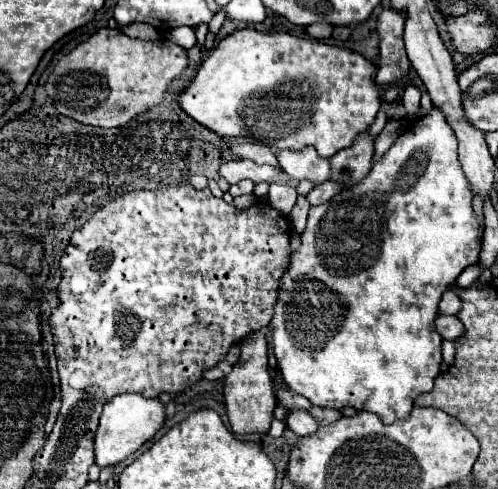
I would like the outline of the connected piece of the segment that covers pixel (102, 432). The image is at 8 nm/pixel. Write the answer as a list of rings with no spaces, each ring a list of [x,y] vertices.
[[[138,394],[114,396],[102,410],[100,426],[94,438],[96,464],[100,468],[116,466],[120,460],[126,460],[132,452],[136,452],[144,442],[148,442],[164,424],[164,404],[158,398],[144,398]]]

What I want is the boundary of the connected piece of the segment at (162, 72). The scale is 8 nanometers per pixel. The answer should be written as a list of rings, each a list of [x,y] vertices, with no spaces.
[[[100,28],[86,42],[66,54],[46,82],[56,110],[82,124],[118,128],[164,100],[168,84],[188,66],[182,46],[128,38],[116,28]]]

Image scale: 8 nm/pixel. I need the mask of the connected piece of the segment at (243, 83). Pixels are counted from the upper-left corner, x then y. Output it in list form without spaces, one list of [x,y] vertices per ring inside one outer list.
[[[236,30],[234,34],[224,38],[210,52],[210,56],[200,66],[196,78],[192,80],[192,84],[186,88],[186,92],[180,96],[178,102],[184,108],[184,112],[188,112],[188,116],[192,116],[196,122],[204,124],[206,128],[214,130],[220,136],[248,136],[248,138],[252,138],[256,142],[264,142],[264,144],[270,144],[274,148],[292,148],[292,150],[300,150],[304,146],[314,146],[320,156],[330,158],[338,150],[352,146],[356,134],[364,132],[374,122],[374,118],[378,114],[378,108],[380,108],[380,92],[378,92],[376,82],[374,82],[374,74],[376,74],[376,66],[372,62],[368,62],[362,54],[350,52],[346,48],[314,42],[312,38],[296,38],[296,36],[280,34],[280,32],[276,32],[276,34],[264,34],[264,32],[258,32],[258,30]]]

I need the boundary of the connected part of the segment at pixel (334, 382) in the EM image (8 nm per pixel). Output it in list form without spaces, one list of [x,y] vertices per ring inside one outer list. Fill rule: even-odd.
[[[434,108],[428,116],[420,118],[418,122],[410,124],[410,130],[402,132],[396,142],[390,146],[390,150],[372,164],[370,172],[352,188],[342,190],[340,194],[332,196],[328,202],[320,206],[312,206],[308,214],[308,224],[306,230],[300,234],[300,246],[292,252],[290,266],[280,278],[280,290],[278,290],[278,302],[274,304],[274,316],[272,316],[272,348],[274,356],[278,360],[278,368],[282,372],[282,378],[286,386],[296,392],[306,396],[314,406],[322,408],[346,408],[352,406],[356,410],[366,410],[378,414],[386,424],[392,424],[396,420],[406,420],[412,412],[414,400],[432,390],[434,378],[440,374],[440,364],[442,364],[442,352],[440,352],[440,334],[436,332],[434,320],[438,316],[438,302],[442,294],[456,282],[460,272],[468,266],[478,264],[480,258],[480,240],[482,224],[472,208],[472,188],[468,178],[462,172],[460,160],[458,160],[458,142],[448,128],[444,114]]]

